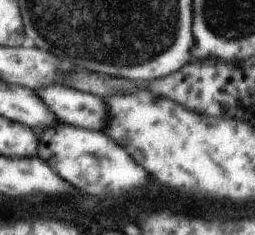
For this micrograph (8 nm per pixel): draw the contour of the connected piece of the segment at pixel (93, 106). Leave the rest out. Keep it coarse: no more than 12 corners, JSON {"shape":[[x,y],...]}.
{"shape":[[60,86],[38,90],[64,124],[106,128],[98,96]]}

